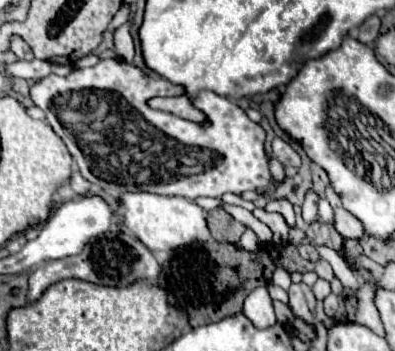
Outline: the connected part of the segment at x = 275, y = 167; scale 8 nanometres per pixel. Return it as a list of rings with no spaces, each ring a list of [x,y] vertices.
[[[268,157],[268,165],[270,165],[270,173],[272,173],[274,181],[278,181],[278,183],[284,183],[284,179],[286,179],[286,173],[284,173],[284,167],[282,167],[282,163],[280,163],[280,161],[276,161],[274,157]]]

